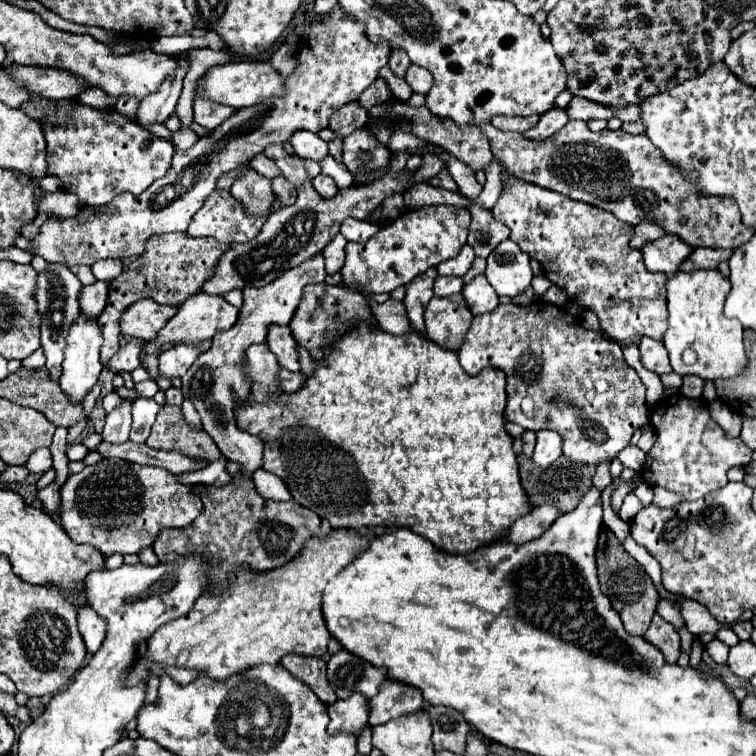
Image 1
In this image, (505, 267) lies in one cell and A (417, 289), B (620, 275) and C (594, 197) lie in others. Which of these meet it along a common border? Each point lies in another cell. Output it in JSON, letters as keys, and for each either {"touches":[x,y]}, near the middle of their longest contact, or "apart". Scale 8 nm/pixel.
{"A":"apart","B":{"touches":[519,247]},"C":"apart"}

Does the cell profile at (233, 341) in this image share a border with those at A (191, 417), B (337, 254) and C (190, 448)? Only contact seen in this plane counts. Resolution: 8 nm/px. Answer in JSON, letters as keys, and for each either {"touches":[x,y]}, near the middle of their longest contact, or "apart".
{"A":{"touches":[196,410]},"B":{"touches":[324,262]},"C":{"touches":[213,441]}}

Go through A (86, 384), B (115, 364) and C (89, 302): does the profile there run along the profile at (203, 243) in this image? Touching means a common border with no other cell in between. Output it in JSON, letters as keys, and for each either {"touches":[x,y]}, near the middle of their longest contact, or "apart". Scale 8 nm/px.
{"A":{"touches":[101,343]},"B":{"touches":[114,354]},"C":{"touches":[107,300]}}

